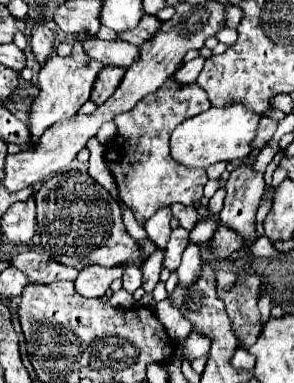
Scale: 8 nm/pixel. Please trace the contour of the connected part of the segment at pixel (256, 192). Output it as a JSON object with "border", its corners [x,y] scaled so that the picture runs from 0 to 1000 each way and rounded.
{"border":[[[820,428],[786,449],[765,496],[772,512],[745,564],[759,585],[840,616],[840,642],[854,642],[874,627],[867,554],[895,512],[895,454],[867,449],[861,428]]]}

